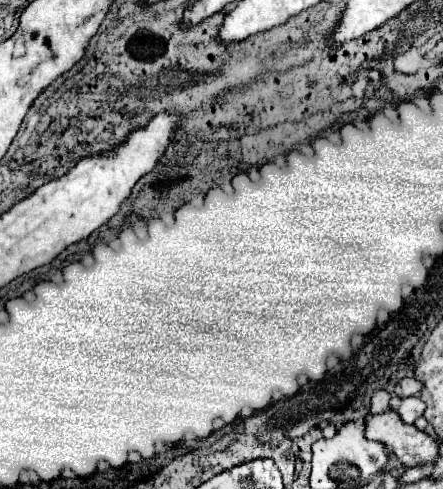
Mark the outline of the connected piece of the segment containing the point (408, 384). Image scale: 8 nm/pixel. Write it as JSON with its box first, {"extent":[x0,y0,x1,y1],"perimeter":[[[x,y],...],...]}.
{"extent":[396,378,422,398],"perimeter":[[[402,378],[396,386],[396,396],[400,398],[408,398],[408,396],[418,396],[422,390],[422,382],[418,382],[416,378]]]}

